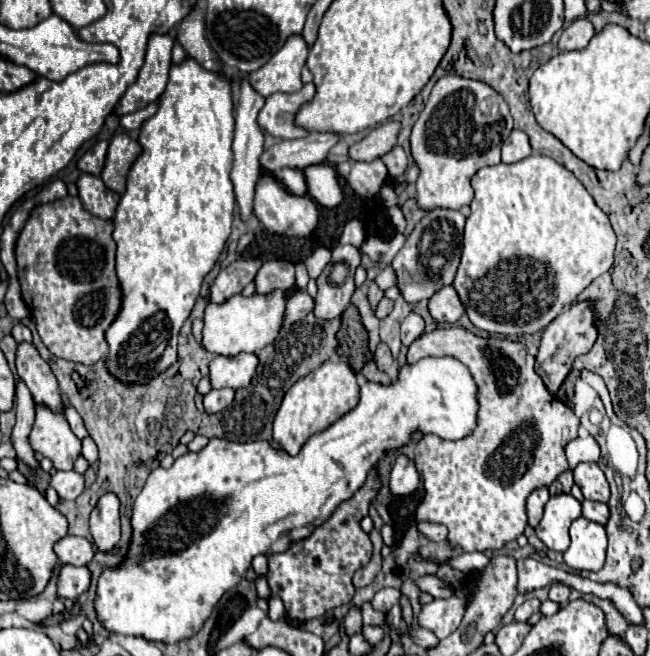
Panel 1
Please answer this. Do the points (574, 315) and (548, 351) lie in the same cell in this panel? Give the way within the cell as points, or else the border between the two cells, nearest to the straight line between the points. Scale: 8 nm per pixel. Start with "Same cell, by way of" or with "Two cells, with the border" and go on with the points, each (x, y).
Same cell, by way of (548, 336)

